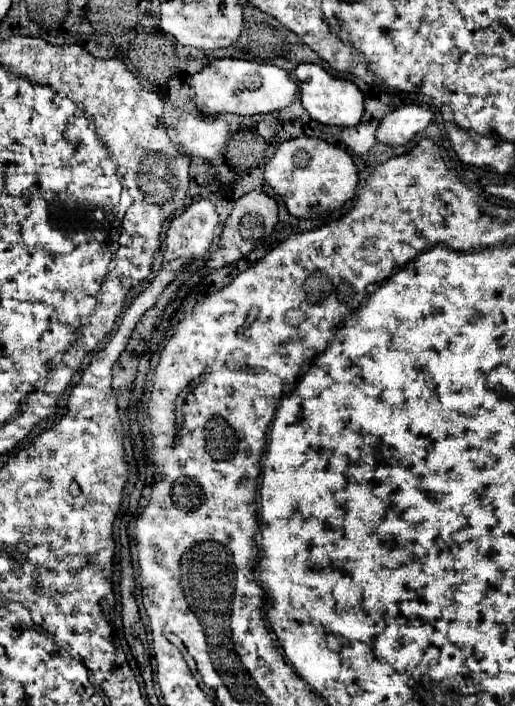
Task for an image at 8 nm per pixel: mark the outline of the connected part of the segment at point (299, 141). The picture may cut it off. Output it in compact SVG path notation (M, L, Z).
M300 136L278 146L276 154L264 170L264 180L284 200L288 212L296 218L312 218L316 212L330 212L348 202L358 184L358 172L352 156L320 138Z

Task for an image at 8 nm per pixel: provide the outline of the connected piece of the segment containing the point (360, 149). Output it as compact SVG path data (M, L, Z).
M368 120L368 122L360 122L352 128L344 128L342 142L354 154L366 154L376 144L376 138L374 138L376 128L378 128L378 120Z

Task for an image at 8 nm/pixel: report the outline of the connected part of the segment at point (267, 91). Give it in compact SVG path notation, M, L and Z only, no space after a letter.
M222 58L208 64L192 78L192 88L196 92L194 102L202 114L216 116L216 114L238 114L238 116L254 116L254 114L268 114L290 106L298 96L298 84L270 62L256 62L256 60L236 60L236 58Z

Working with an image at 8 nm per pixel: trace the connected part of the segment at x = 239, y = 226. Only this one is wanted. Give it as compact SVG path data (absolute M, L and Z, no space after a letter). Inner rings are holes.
M258 190L244 194L242 198L238 198L234 202L234 210L228 216L228 220L224 222L222 234L220 234L220 246L216 248L216 254L208 260L208 266L222 268L222 266L238 262L240 258L244 258L246 254L250 254L258 246L258 240L254 236L266 236L266 232L270 236L276 222L278 222L278 206L276 206L276 200L272 196L258 192ZM266 224L268 224L268 230L266 230Z

